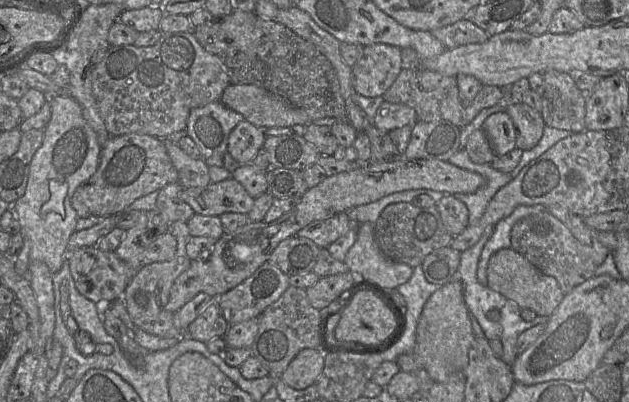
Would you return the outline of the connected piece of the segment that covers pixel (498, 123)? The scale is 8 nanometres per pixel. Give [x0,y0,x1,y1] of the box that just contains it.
[483,112,516,156]

